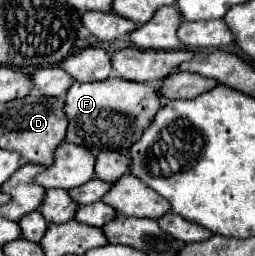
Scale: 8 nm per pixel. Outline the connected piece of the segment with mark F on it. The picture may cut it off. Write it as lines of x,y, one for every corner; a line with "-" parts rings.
120,77
92,83
72,83
64,101
64,113
70,125
68,141
96,153
108,149
126,153
128,145
140,137
144,125
152,121
152,113
156,113
160,105
158,89
148,83
132,83

